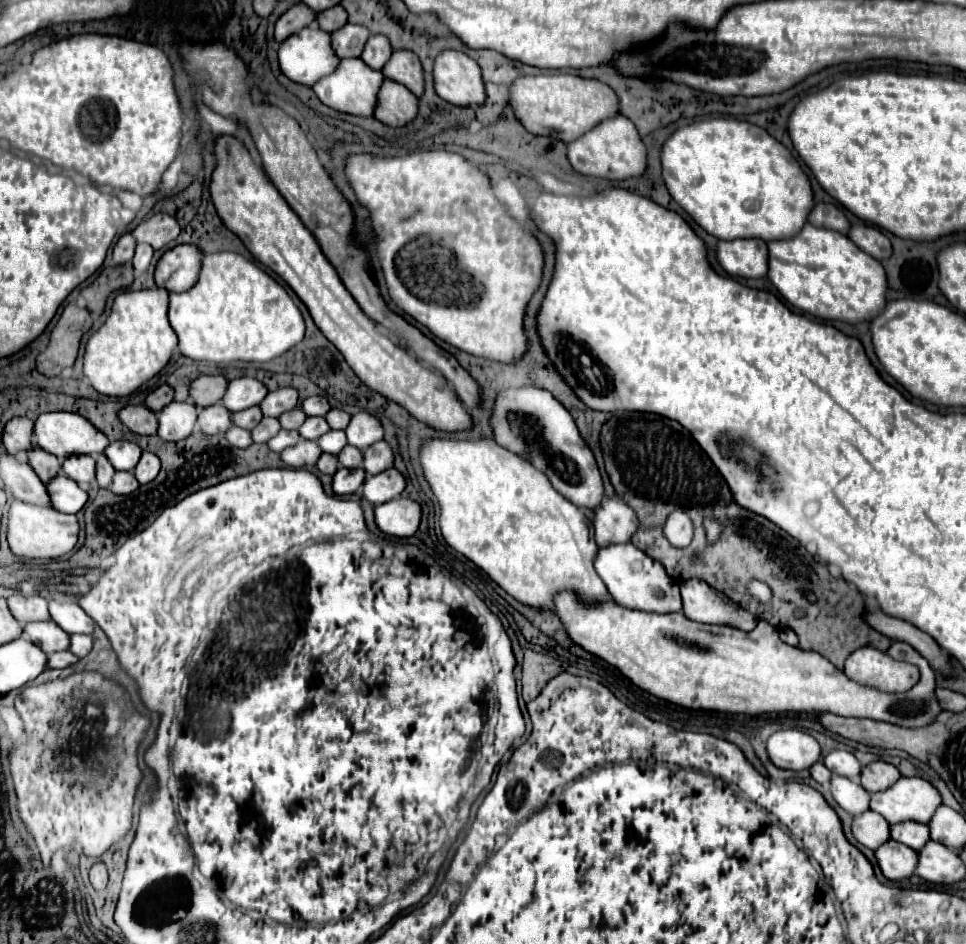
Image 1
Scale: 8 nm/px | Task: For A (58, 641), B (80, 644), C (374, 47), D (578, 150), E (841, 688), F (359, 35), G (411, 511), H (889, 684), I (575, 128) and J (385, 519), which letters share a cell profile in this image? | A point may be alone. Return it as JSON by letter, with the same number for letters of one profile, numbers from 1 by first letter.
{"A":1,"B":2,"C":3,"D":4,"E":5,"F":6,"G":7,"H":8,"I":9,"J":7}

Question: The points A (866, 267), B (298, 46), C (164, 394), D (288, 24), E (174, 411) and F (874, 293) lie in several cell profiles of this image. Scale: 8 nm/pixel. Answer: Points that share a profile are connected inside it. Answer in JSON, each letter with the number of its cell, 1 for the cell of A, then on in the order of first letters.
{"A":1,"B":2,"C":3,"D":4,"E":5,"F":1}

